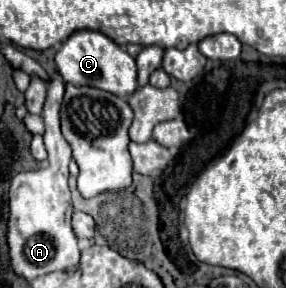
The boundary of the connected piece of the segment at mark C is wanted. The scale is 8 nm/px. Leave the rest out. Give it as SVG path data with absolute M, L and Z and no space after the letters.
M78 30L74 32L58 50L56 58L56 68L64 82L74 84L74 86L92 86L106 90L110 94L116 94L120 98L130 96L136 88L136 62L134 58L120 48L116 42L112 42L108 36L96 30Z

